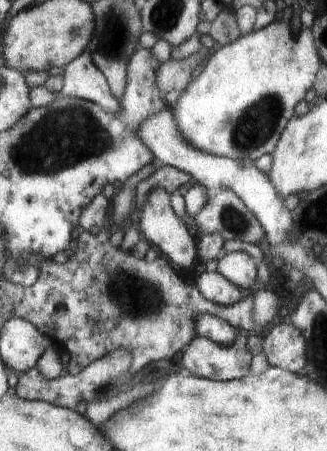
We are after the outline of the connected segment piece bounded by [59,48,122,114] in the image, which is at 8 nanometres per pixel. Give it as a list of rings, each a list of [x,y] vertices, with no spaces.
[[[91,48],[84,50],[72,63],[64,67],[61,77],[63,85],[59,94],[62,97],[78,97],[93,101],[106,112],[122,112],[122,105],[112,96],[108,81],[93,63]]]

